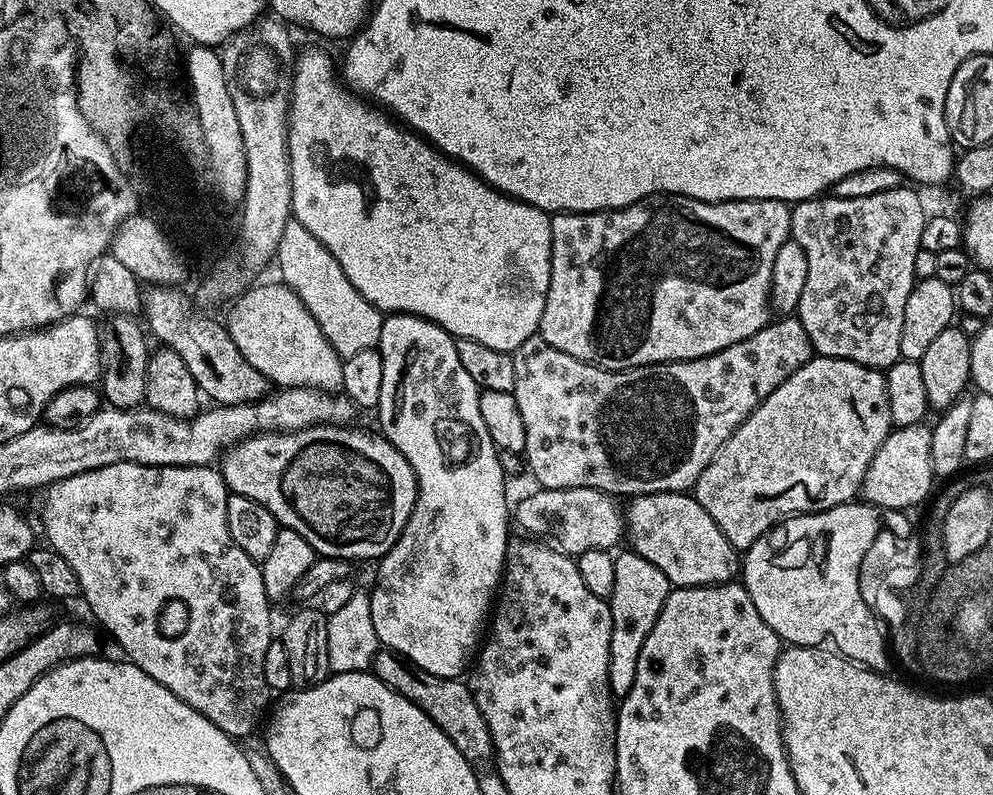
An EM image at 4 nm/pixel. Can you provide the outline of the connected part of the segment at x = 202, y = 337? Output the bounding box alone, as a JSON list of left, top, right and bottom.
[142,286,269,408]

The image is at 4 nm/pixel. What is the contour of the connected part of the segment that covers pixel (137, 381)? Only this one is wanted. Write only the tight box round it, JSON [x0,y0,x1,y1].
[100,314,150,408]

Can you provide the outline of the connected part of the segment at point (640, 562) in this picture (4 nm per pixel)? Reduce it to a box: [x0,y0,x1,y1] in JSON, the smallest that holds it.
[608,550,670,698]

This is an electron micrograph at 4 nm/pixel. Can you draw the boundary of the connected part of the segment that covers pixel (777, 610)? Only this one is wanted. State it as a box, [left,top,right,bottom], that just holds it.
[742,502,890,673]

